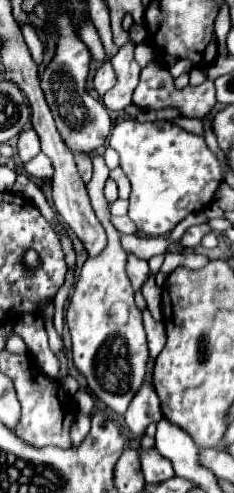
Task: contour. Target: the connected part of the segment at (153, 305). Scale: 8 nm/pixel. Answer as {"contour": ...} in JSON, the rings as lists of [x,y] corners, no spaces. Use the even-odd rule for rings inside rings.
{"contour":[[[150,272],[150,274],[148,274],[148,282],[144,282],[144,286],[142,286],[142,294],[144,294],[144,298],[146,298],[146,304],[148,304],[148,310],[152,312],[152,316],[154,316],[156,320],[162,320],[160,288],[156,286],[154,278],[156,278],[156,274]]]}

